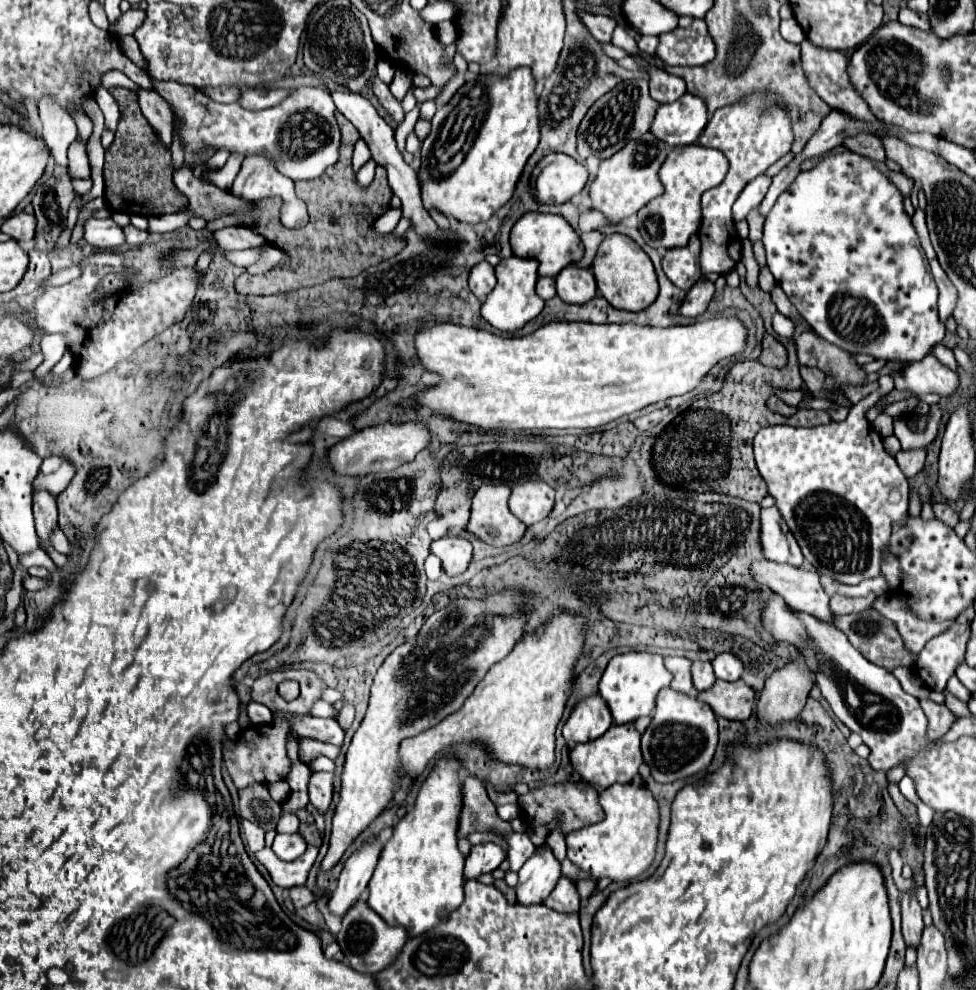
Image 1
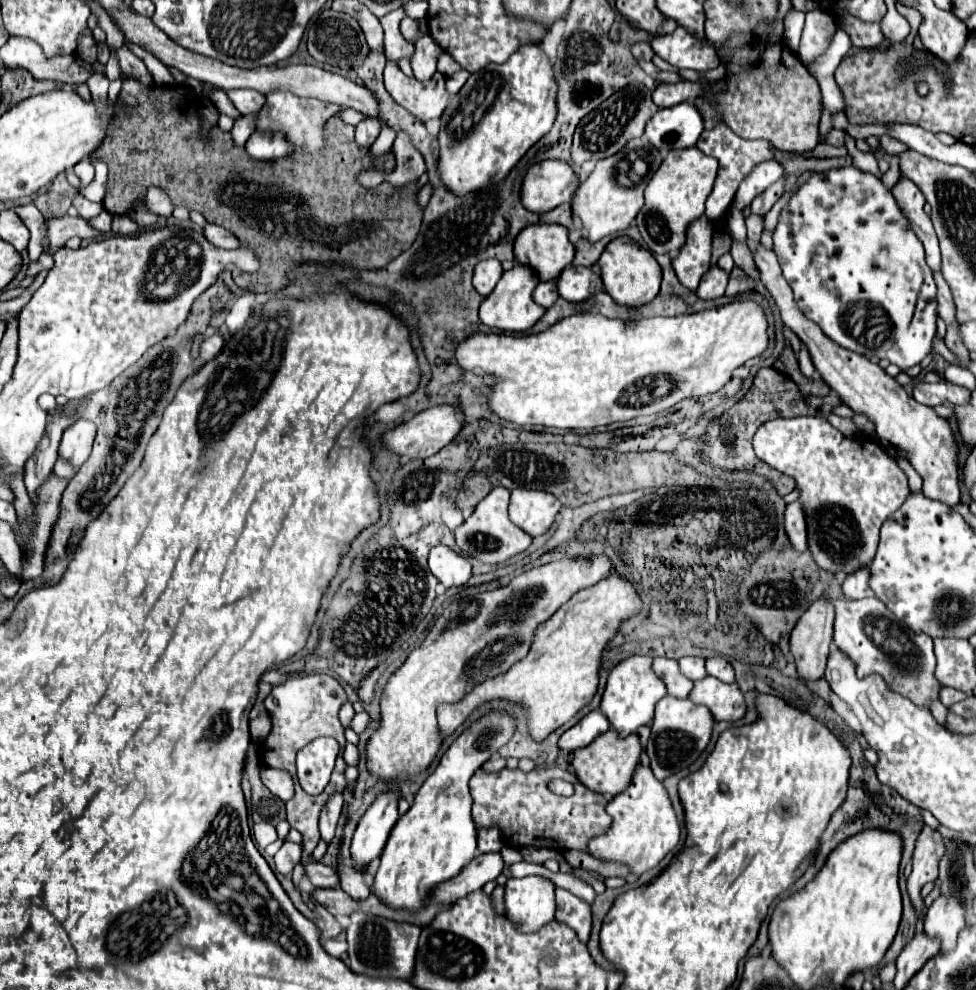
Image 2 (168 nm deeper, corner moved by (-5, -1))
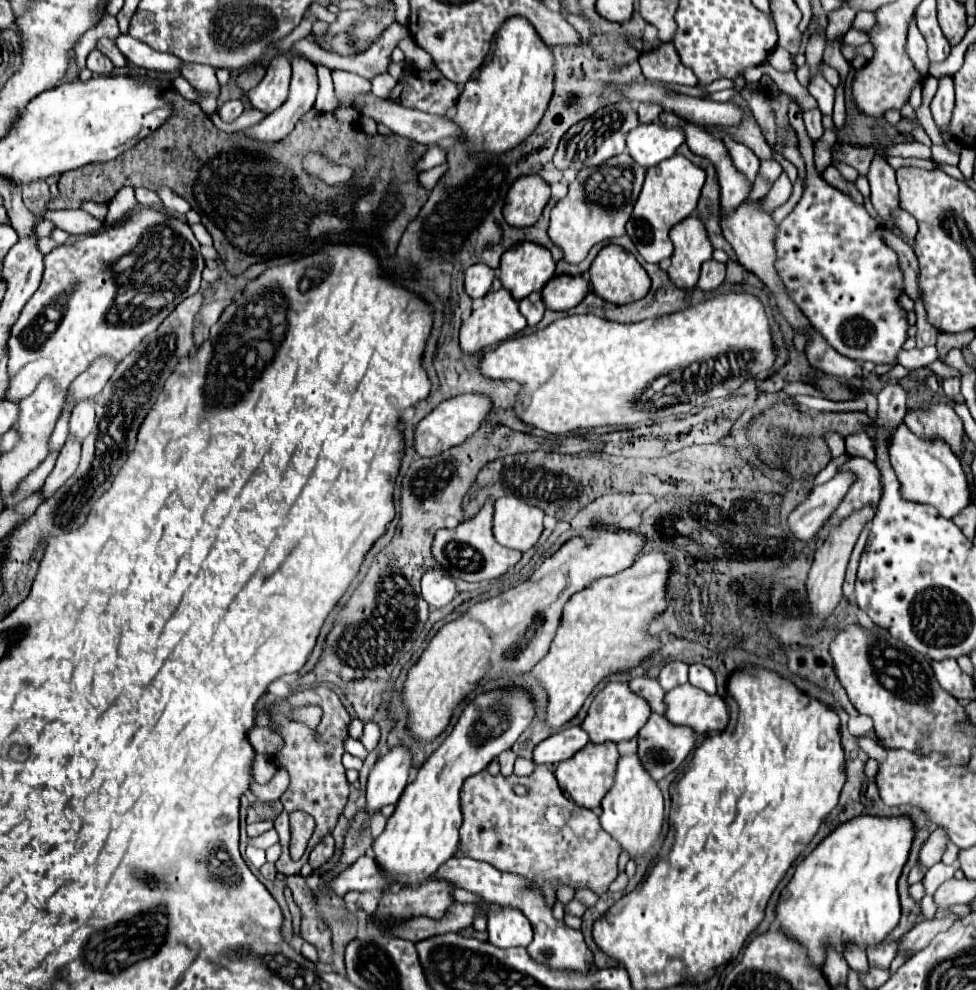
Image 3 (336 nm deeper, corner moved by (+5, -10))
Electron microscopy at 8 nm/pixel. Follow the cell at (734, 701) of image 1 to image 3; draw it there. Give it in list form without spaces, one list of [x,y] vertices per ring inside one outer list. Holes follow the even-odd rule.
[[[692,684],[666,692],[666,720],[690,726],[696,734],[720,732],[728,724],[728,706],[720,696],[710,696]]]

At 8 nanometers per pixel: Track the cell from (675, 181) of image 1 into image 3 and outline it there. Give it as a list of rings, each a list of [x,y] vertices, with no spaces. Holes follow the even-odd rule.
[[[676,154],[674,158],[668,158],[666,162],[660,162],[658,166],[646,170],[646,180],[642,186],[642,192],[634,204],[632,218],[626,224],[626,232],[632,238],[636,250],[646,262],[658,264],[664,258],[672,256],[672,240],[668,236],[670,228],[678,224],[680,220],[688,218],[700,198],[700,190],[704,186],[704,170],[694,166],[688,158]]]

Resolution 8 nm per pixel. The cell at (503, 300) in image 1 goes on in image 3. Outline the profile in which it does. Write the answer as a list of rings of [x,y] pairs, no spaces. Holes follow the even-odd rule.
[[[500,288],[496,292],[488,292],[482,298],[482,306],[476,308],[472,312],[472,316],[468,318],[468,322],[462,324],[462,328],[460,328],[460,348],[466,354],[476,354],[484,348],[498,346],[500,342],[518,334],[522,328],[526,328],[526,318],[518,312],[518,302],[512,298],[510,292]]]

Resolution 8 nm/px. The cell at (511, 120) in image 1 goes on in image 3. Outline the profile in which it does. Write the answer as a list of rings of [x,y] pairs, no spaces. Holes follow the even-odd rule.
[[[508,18],[494,36],[496,46],[482,68],[464,84],[450,118],[462,128],[472,152],[506,152],[534,132],[552,98],[554,56],[534,26],[522,18]]]

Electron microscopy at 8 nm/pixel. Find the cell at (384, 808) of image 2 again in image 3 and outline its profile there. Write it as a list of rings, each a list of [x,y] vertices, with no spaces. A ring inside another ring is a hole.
[[[396,746],[376,760],[366,786],[368,814],[374,814],[382,806],[398,802],[400,794],[408,784],[410,768],[412,768],[412,752],[406,746]]]

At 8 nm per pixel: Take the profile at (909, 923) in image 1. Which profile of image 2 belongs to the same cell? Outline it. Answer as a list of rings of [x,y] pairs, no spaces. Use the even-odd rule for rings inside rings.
[[[926,825],[916,841],[916,849],[912,855],[912,873],[906,881],[908,895],[918,911],[918,917],[922,915],[924,909],[924,899],[920,891],[926,883],[934,883],[938,879],[938,861],[942,855],[944,855],[944,837]]]

